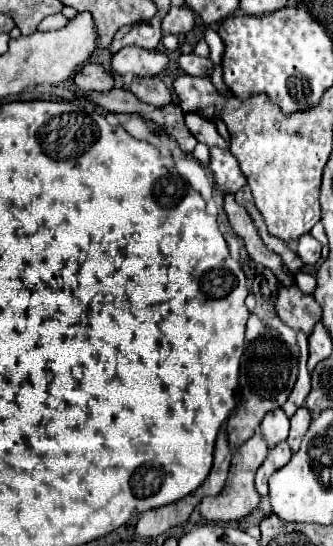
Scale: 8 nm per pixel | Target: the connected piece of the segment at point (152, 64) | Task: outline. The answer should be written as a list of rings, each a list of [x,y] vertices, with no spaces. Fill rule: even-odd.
[[[123,48],[111,58],[113,72],[125,76],[157,76],[167,66],[167,54],[161,50],[145,50],[145,48]]]

